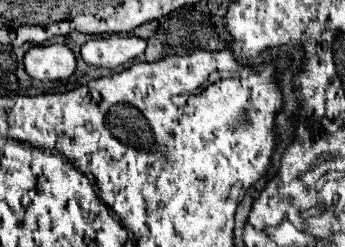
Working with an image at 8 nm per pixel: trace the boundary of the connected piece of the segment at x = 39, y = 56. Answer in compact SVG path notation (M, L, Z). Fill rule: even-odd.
M65 44L33 46L23 64L25 72L35 80L67 80L75 72L75 56Z

